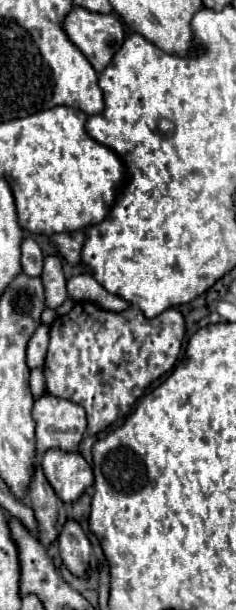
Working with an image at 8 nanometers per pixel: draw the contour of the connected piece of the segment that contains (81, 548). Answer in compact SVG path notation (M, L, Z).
M67 521L59 535L59 553L65 567L79 579L87 575L91 543L77 521Z

